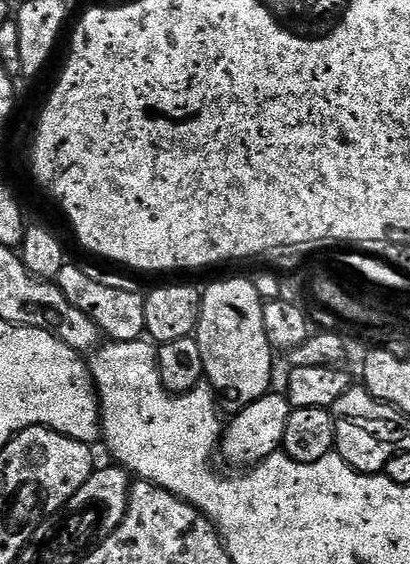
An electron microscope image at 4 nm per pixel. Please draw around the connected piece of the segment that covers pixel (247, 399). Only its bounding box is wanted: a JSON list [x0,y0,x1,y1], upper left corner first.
[195,280,275,414]

